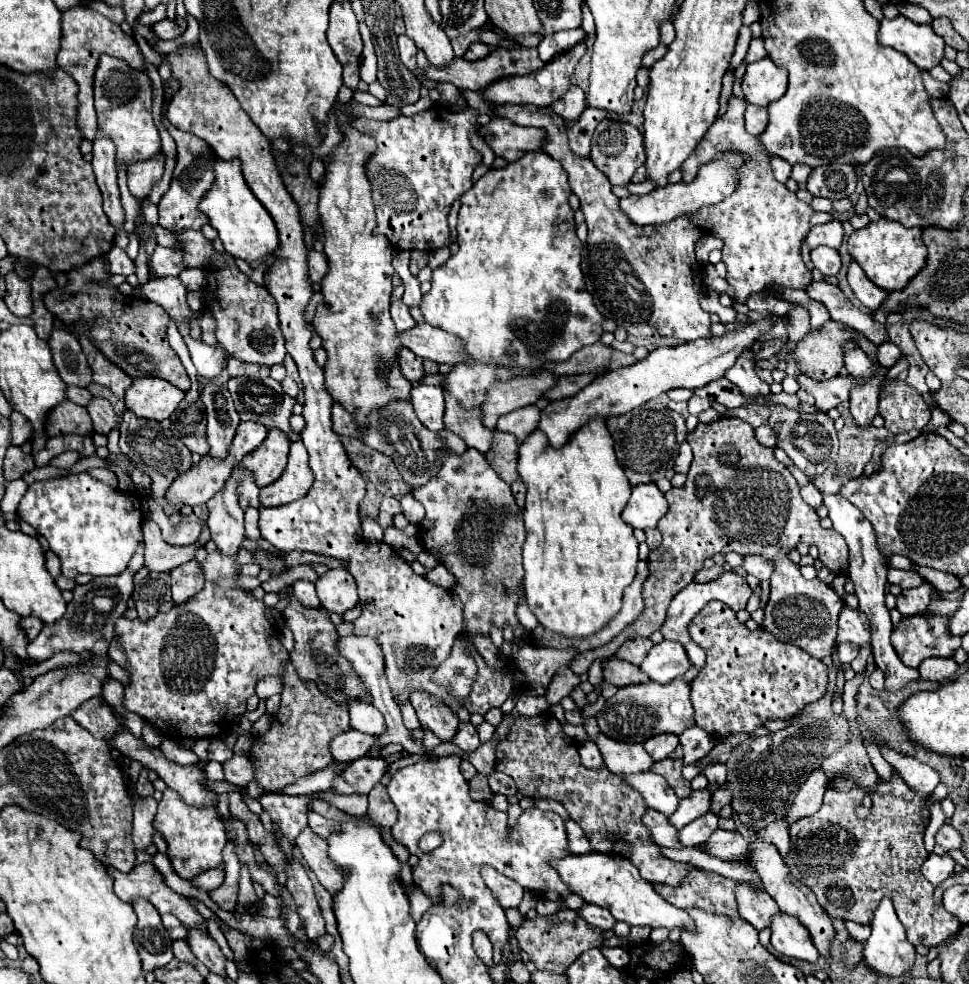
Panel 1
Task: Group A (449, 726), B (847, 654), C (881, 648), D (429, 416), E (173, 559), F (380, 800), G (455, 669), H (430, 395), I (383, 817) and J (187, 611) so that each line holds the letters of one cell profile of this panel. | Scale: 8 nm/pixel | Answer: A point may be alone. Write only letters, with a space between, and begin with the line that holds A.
A
B
C
D H
E
F I
G
J

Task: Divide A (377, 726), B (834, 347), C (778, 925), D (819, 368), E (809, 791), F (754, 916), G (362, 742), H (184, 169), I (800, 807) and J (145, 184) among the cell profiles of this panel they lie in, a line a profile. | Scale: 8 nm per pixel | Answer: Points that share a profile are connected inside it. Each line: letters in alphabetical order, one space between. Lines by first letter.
A
B D
C
E I
F
G
H
J

